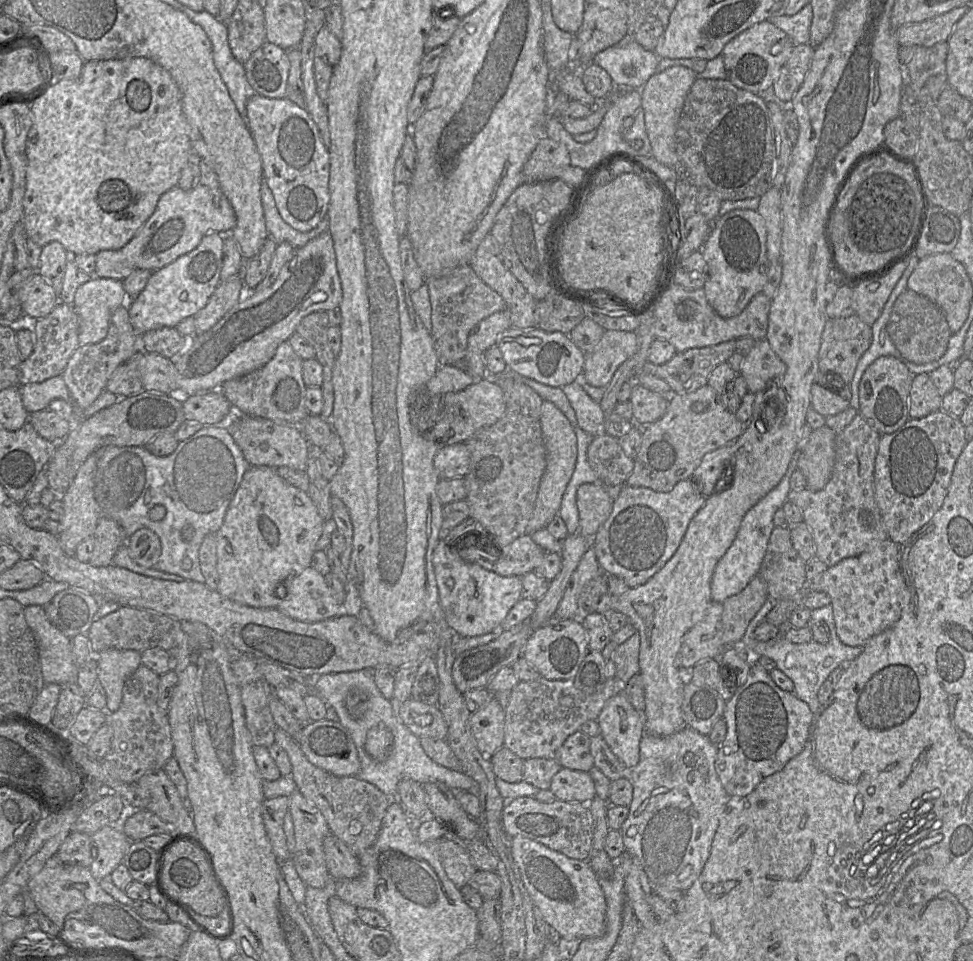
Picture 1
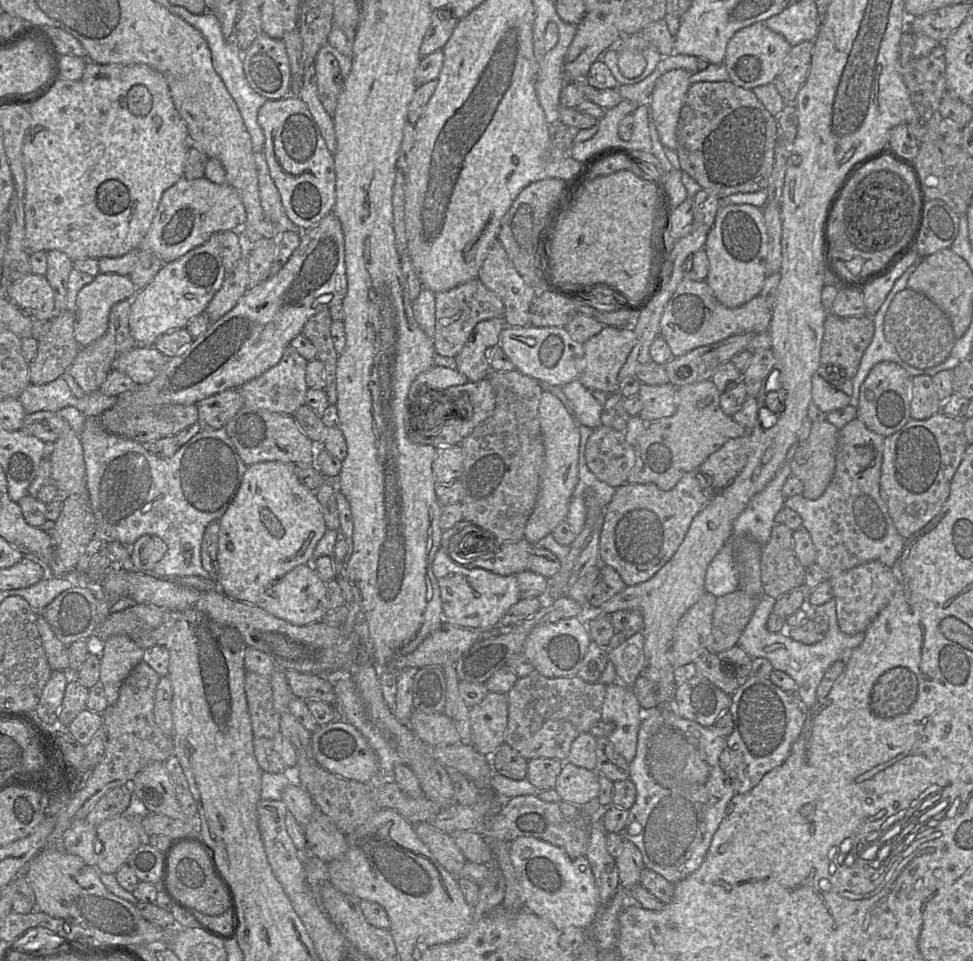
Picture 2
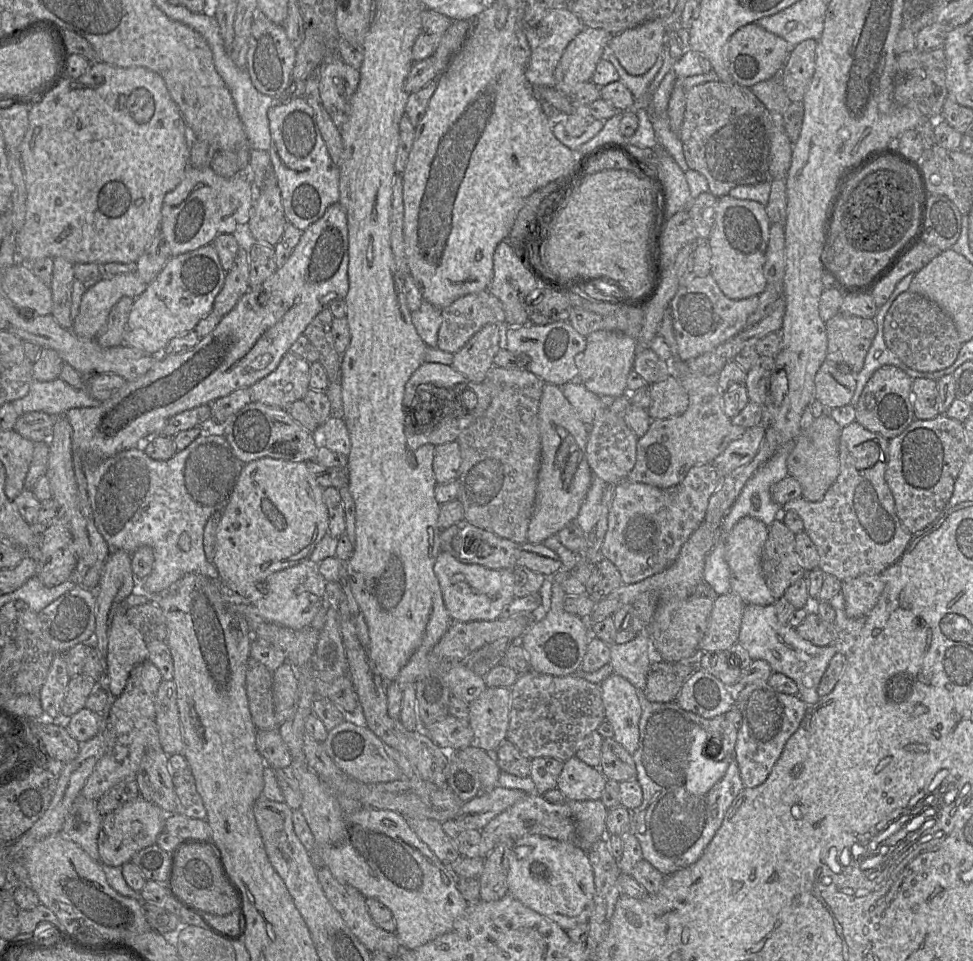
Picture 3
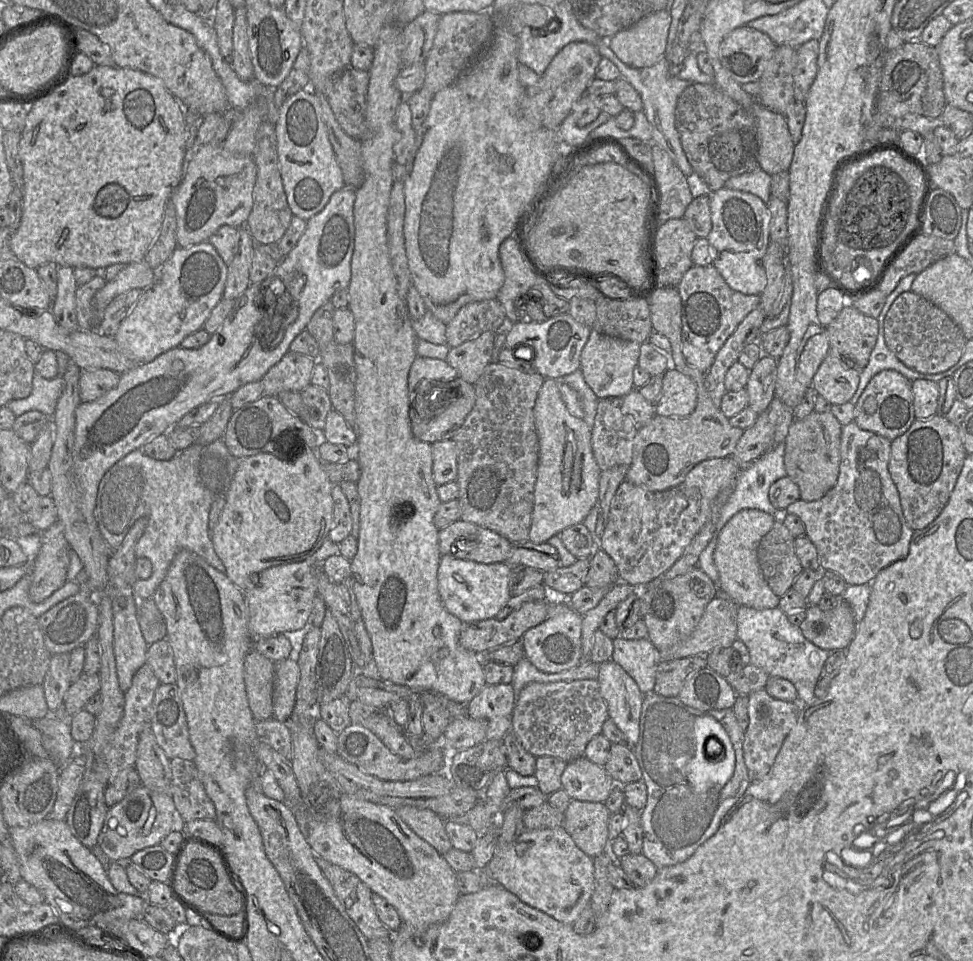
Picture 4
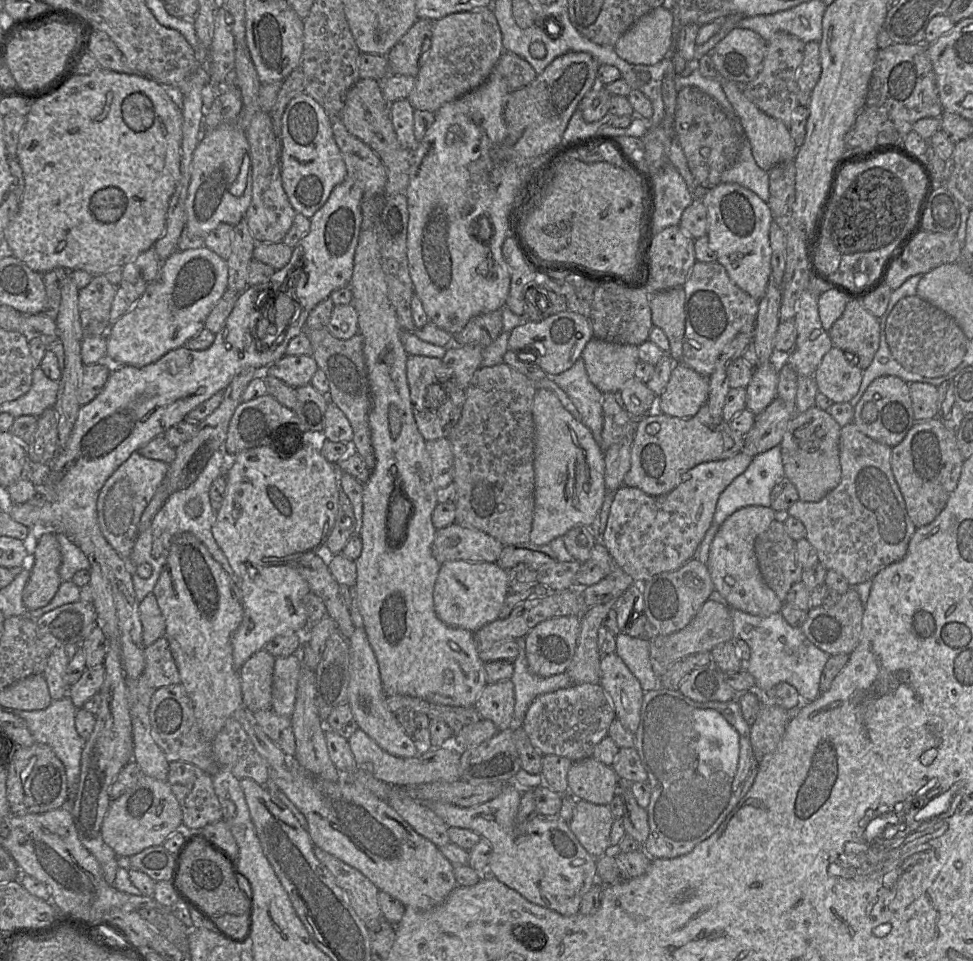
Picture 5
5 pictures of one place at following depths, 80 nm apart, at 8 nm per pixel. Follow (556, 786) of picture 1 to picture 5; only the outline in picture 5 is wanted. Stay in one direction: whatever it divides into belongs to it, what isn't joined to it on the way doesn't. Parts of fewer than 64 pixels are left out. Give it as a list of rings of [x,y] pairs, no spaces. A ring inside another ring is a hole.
[[[592,757],[571,765],[567,782],[569,793],[577,800],[597,805],[608,805],[620,786],[620,779],[612,767]]]

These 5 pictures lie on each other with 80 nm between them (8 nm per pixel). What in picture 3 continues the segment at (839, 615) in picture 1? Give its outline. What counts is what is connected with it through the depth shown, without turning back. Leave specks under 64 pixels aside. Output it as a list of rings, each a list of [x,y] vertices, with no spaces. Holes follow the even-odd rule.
[[[860,575],[841,581],[841,594],[848,618],[867,617],[883,592],[881,575]]]

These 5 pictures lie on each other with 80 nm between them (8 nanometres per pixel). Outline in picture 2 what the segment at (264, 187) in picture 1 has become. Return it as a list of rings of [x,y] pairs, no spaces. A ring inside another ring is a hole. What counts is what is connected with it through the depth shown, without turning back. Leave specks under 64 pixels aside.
[[[254,152],[254,160],[258,175],[260,203],[265,218],[271,221],[280,232],[294,231],[301,234],[309,229],[300,229],[287,217],[279,192],[270,176],[269,168],[263,152]]]

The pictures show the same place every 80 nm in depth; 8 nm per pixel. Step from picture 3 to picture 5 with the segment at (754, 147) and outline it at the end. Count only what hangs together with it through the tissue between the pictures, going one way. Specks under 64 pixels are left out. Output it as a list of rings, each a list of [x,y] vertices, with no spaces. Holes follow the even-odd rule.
[[[686,86],[677,93],[675,107],[676,138],[685,155],[697,185],[713,189],[721,183],[721,175],[738,161],[743,136],[742,127],[730,120],[719,104],[696,86]]]

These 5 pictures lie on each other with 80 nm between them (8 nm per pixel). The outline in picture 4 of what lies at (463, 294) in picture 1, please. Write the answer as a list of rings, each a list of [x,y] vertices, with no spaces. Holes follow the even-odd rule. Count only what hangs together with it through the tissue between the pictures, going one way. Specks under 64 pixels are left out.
[[[497,299],[470,302],[462,306],[446,324],[446,344],[452,348],[485,332],[497,332],[505,319]]]

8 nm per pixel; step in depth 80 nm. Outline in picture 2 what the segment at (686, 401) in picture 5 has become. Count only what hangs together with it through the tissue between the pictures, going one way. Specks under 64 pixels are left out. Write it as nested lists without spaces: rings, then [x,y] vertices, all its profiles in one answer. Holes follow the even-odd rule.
[[[641,384],[638,396],[642,402],[639,417],[646,423],[652,423],[673,415],[677,409],[677,388],[672,384]]]

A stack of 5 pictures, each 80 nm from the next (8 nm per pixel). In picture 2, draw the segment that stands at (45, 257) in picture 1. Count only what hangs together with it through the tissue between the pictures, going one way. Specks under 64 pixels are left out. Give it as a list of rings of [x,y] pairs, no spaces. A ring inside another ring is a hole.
[[[50,250],[47,255],[47,271],[45,274],[55,299],[55,311],[60,312],[67,309],[67,281],[69,273],[73,268],[73,260],[59,250]]]

